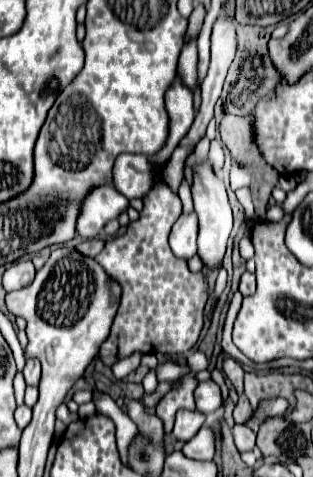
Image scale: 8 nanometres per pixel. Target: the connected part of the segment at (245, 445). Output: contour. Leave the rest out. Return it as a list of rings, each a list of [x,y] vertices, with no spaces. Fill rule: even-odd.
[[[234,424],[234,444],[240,452],[252,450],[256,446],[256,434],[246,424]]]

